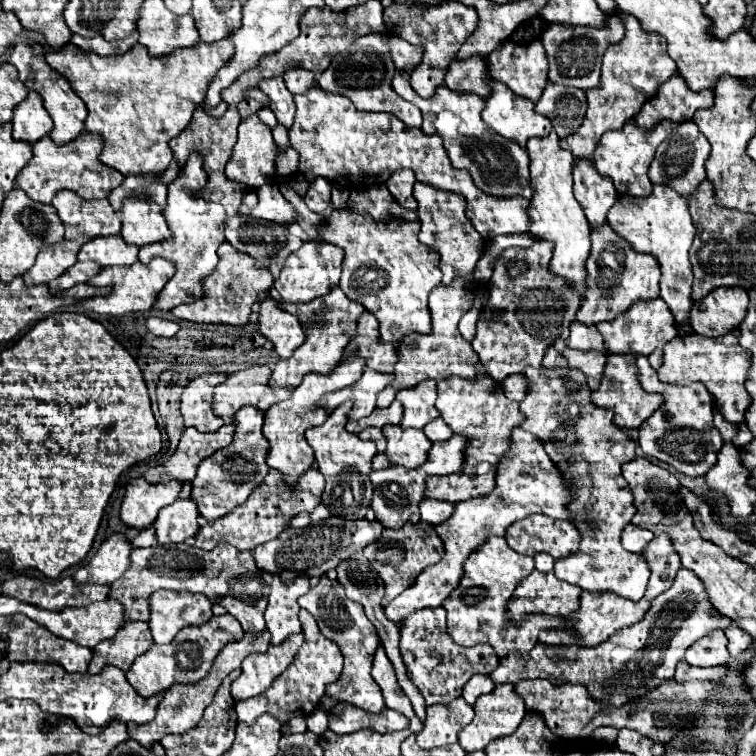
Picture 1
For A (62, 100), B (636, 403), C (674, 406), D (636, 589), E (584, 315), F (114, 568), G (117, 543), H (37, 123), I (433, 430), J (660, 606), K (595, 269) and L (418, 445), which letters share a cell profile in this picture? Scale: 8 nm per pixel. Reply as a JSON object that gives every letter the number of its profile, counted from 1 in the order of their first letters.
{"A":1,"B":2,"C":3,"D":4,"E":5,"F":6,"G":6,"H":7,"I":8,"J":9,"K":5,"L":10}

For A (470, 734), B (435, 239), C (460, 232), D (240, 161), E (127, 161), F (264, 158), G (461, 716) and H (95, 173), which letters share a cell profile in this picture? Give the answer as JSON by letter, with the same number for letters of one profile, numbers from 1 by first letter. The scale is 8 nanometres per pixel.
{"A":1,"B":2,"C":2,"D":3,"E":4,"F":3,"G":5,"H":6}

